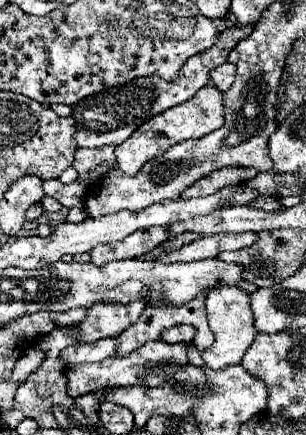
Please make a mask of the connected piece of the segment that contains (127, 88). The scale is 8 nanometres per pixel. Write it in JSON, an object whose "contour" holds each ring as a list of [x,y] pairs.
{"contour":[[[232,26],[232,28],[226,28],[216,44],[212,48],[208,48],[206,52],[202,54],[196,54],[192,56],[180,70],[178,78],[172,80],[172,82],[166,82],[158,76],[146,76],[146,78],[140,78],[140,80],[134,80],[130,84],[124,84],[124,86],[116,86],[116,88],[110,88],[110,90],[104,90],[104,92],[98,92],[94,96],[88,96],[84,100],[80,100],[72,110],[72,116],[76,120],[76,126],[78,126],[78,132],[74,136],[74,140],[78,142],[78,146],[86,146],[86,148],[100,148],[100,146],[106,146],[106,144],[120,144],[124,142],[138,126],[142,126],[146,120],[150,120],[152,116],[172,108],[172,106],[178,106],[186,100],[190,100],[200,88],[204,88],[210,80],[210,70],[224,64],[228,60],[228,54],[230,50],[242,40],[246,38],[248,34],[252,32],[252,28],[248,26]]]}

